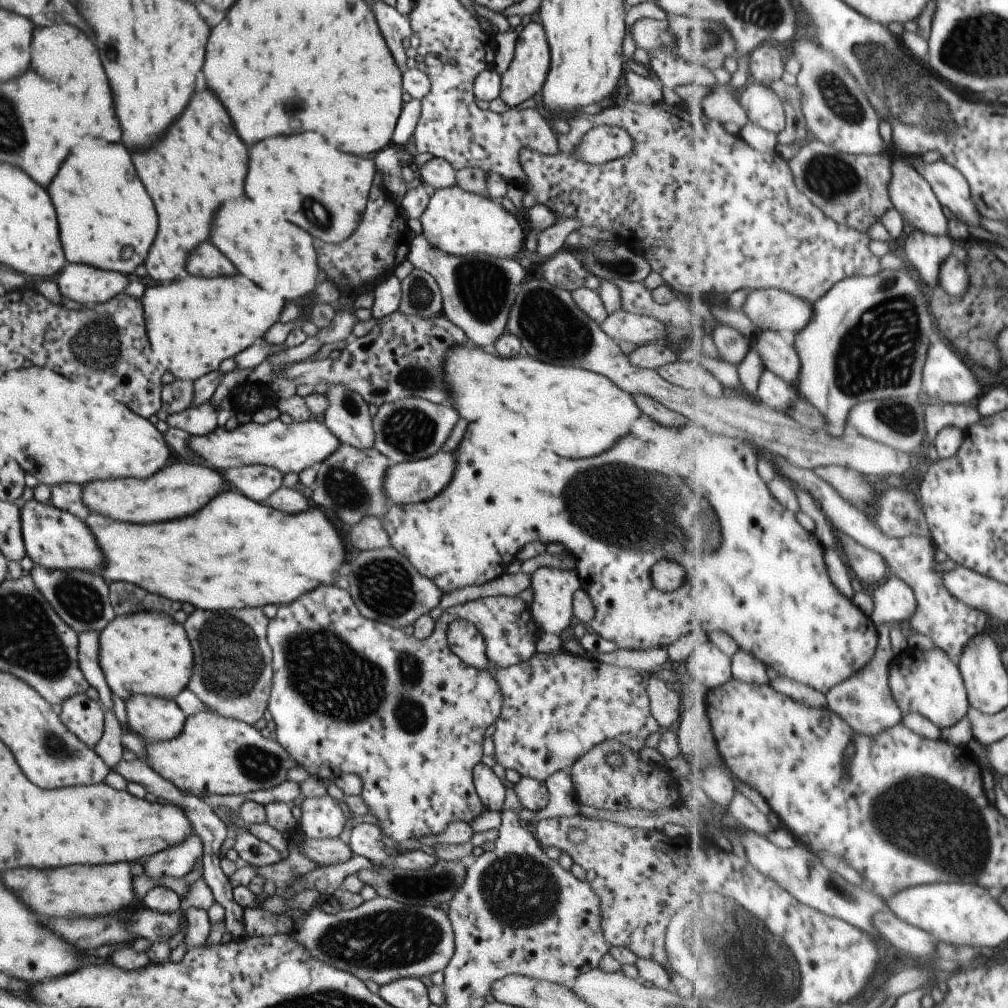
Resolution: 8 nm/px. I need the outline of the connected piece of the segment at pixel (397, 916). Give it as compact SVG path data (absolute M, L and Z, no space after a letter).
M375 896L372 900L364 901L359 906L351 908L351 910L339 910L337 914L324 914L319 908L313 908L310 914L304 918L303 921L294 923L293 936L295 936L295 942L297 944L303 944L303 950L307 950L307 954L311 954L315 960L319 962L327 962L327 964L333 964L337 970L343 970L343 972L349 972L356 978L359 978L363 983L373 982L377 986L382 986L391 982L391 980L397 980L397 978L423 978L437 972L437 970L443 971L445 966L449 963L454 950L454 935L448 920L448 914L445 914L443 910L438 907L431 907L428 905L414 905L413 903L401 903L391 900L391 898L384 898Z

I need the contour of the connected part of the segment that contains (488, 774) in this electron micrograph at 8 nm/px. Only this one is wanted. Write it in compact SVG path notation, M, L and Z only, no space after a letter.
M479 762L471 768L471 778L484 810L499 812L505 798L505 787L493 773L492 768L487 768L485 764Z

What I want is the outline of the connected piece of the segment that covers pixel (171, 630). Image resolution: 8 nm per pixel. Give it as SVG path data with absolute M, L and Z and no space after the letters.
M137 611L137 614L116 615L99 632L97 662L99 662L99 670L101 670L110 692L124 703L133 694L174 699L186 688L189 676L191 676L193 654L191 654L189 640L185 634L179 624L175 624L171 618L167 618L167 614Z

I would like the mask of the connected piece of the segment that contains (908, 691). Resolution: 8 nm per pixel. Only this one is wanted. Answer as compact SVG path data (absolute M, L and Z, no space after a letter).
M941 647L932 649L908 648L894 659L890 672L890 685L895 700L904 713L917 711L942 728L955 726L961 718L967 716L970 698L966 681L958 662Z

